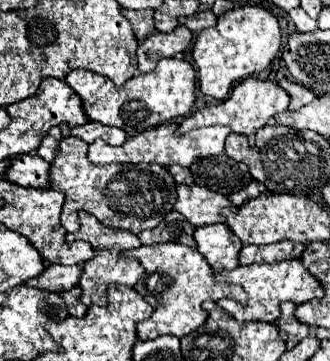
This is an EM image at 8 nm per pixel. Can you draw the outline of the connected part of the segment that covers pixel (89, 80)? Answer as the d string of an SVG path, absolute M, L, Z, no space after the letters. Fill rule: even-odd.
M165 58L153 72L139 74L119 88L113 86L109 78L89 70L71 70L65 82L81 98L89 120L101 122L105 126L117 126L125 130L127 136L135 136L153 126L167 124L179 116L185 116L195 102L195 70L189 62L179 58Z

